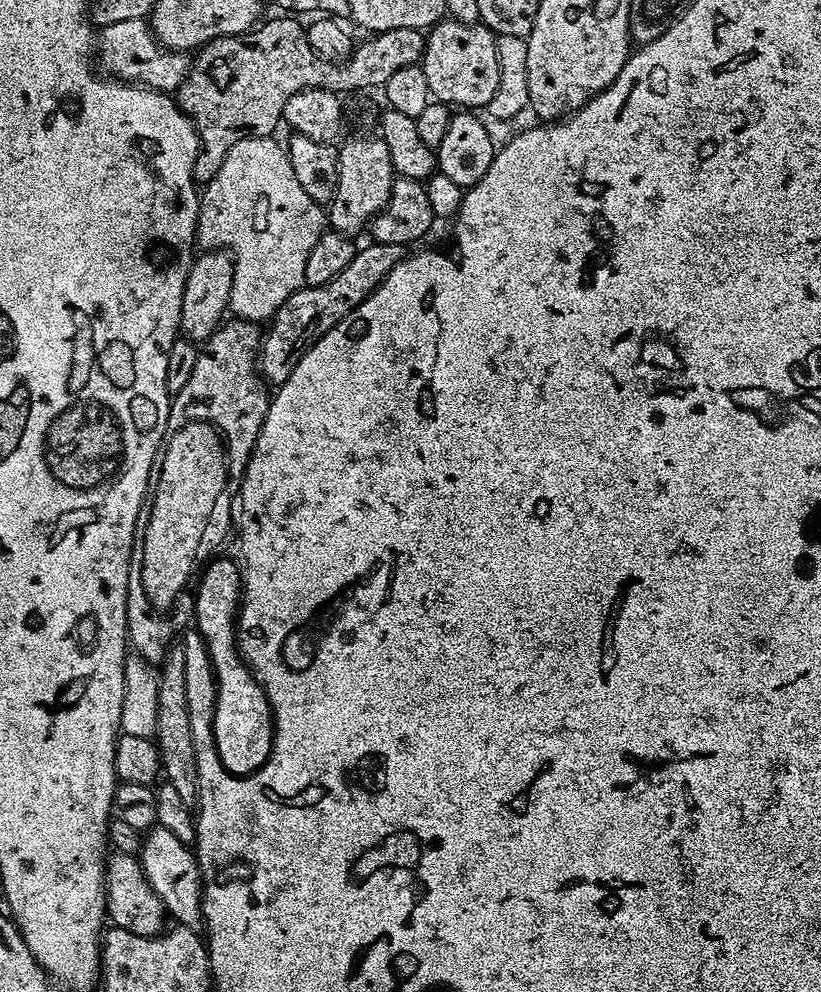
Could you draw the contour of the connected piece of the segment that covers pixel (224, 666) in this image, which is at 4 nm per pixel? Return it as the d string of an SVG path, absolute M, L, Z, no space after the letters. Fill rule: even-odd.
M228 558L211 559L204 570L194 600L192 620L206 646L216 678L212 734L223 768L234 778L255 773L268 760L275 740L275 716L264 688L238 650L238 613L244 590L242 570Z

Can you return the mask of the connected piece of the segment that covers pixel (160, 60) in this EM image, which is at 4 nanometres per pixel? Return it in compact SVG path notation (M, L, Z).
M145 20L134 22L114 22L110 26L100 28L98 32L98 54L104 63L103 71L109 77L123 80L125 84L135 84L153 92L175 93L188 77L190 60L185 53L165 48L152 33Z

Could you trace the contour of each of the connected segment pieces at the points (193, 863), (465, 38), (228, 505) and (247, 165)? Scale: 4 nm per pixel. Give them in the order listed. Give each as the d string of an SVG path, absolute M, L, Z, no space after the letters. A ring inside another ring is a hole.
M153 827L142 844L142 867L152 889L160 895L164 911L172 916L177 925L200 930L205 927L204 885L205 877L200 877L200 864L189 845L183 844L168 829Z
M441 19L427 33L424 42L422 67L426 86L430 86L430 97L460 110L487 109L490 98L494 98L494 90L498 90L496 36L479 22L463 24L460 20L448 19Z
M189 422L185 428L177 428L167 437L166 443L162 448L162 455L158 460L158 471L154 476L154 491L150 496L150 507L146 512L146 523L142 528L142 540L144 536L144 545L139 549L142 554L142 586L144 587L144 593L148 595L148 601L151 602L153 609L162 610L160 608L168 608L176 599L180 596L180 591L188 584L188 579L192 576L192 571L196 568L196 563L199 562L200 556L211 557L216 551L215 548L223 542L228 536L228 523L233 523L234 520L234 500L228 497L227 488L230 487L230 481L228 479L228 466L226 463L226 453L224 451L224 445L220 438L220 433L212 427L211 424L203 422Z
M251 136L234 146L222 162L218 174L203 185L200 213L196 223L196 242L204 250L223 250L232 257L234 286L230 286L231 315L253 322L271 321L272 316L300 288L305 287L306 258L326 230L326 212L302 190L294 178L287 147L272 136Z

